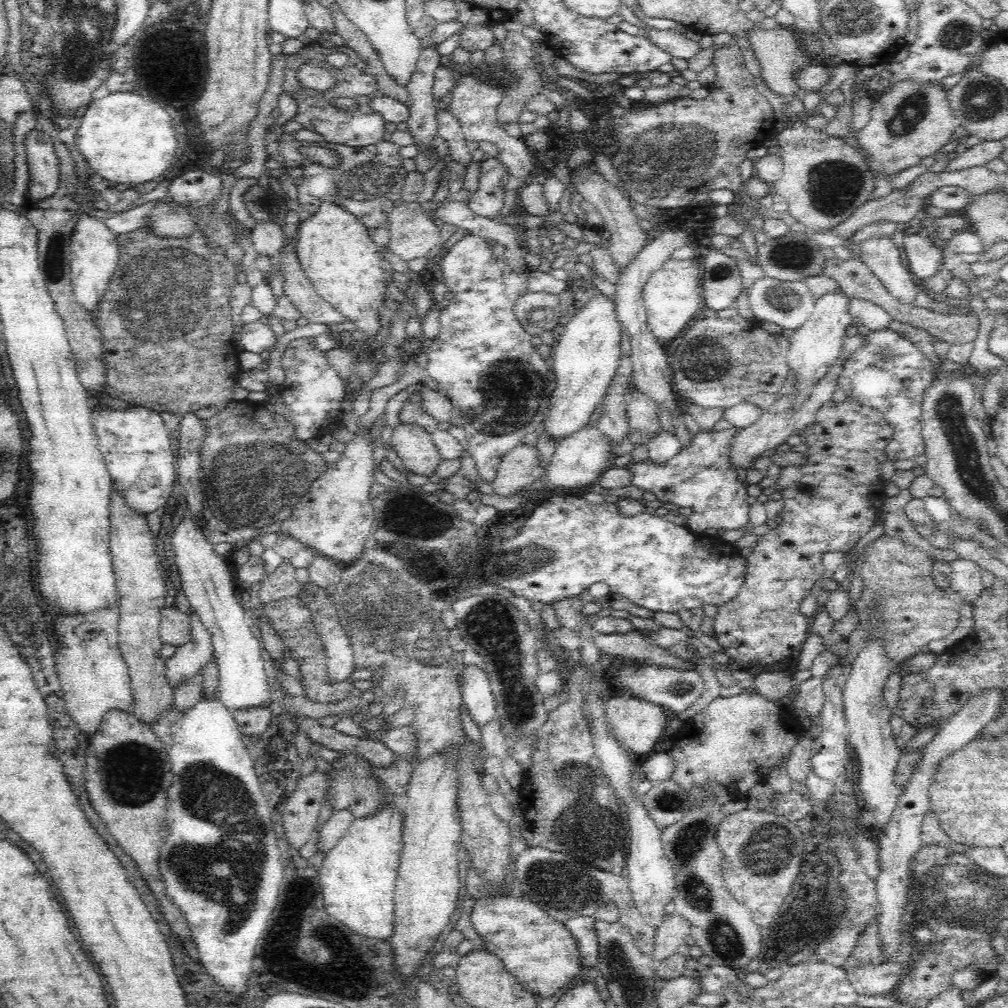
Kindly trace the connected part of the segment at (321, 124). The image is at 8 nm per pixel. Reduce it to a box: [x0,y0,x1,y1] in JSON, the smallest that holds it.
[293,43,386,148]

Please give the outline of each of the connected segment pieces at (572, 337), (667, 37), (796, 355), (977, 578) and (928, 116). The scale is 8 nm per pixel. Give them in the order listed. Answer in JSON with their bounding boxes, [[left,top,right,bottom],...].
[[544,290,624,440],[641,25,702,58],[786,292,853,412],[950,558,985,602],[858,78,960,176]]

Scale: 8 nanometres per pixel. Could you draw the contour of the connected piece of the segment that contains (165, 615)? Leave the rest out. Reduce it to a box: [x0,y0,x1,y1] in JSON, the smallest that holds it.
[159,607,192,647]

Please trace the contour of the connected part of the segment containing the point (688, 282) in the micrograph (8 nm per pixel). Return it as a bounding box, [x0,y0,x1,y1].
[642,260,705,346]

